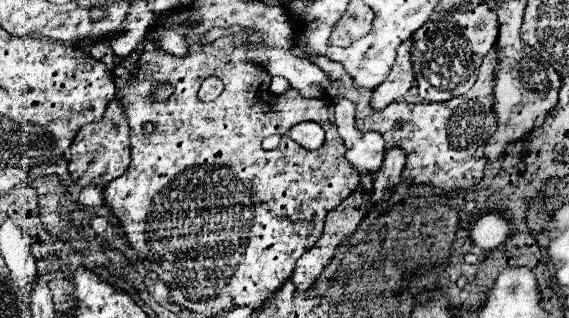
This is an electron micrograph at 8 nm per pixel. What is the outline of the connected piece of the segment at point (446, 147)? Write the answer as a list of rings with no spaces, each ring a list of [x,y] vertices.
[[[495,47],[485,55],[485,59],[483,59],[483,63],[481,63],[481,69],[479,69],[479,77],[477,77],[477,81],[475,81],[475,85],[465,93],[465,95],[461,95],[461,97],[457,97],[457,99],[465,99],[465,101],[475,101],[477,105],[481,105],[481,107],[457,107],[457,99],[449,99],[449,101],[445,101],[445,103],[391,103],[391,105],[387,105],[385,109],[373,109],[371,105],[369,105],[369,101],[371,101],[371,97],[373,97],[373,91],[369,91],[367,87],[357,87],[355,83],[353,83],[353,77],[351,75],[347,75],[347,71],[343,69],[343,65],[341,63],[333,63],[333,61],[329,61],[329,59],[325,59],[325,57],[319,57],[317,61],[313,61],[313,63],[317,63],[317,65],[321,65],[321,69],[325,69],[325,73],[329,73],[329,77],[333,77],[333,79],[337,79],[337,81],[341,81],[341,85],[343,85],[343,93],[349,97],[349,99],[353,99],[355,103],[357,103],[357,129],[361,129],[361,131],[369,131],[369,129],[373,129],[373,131],[379,131],[381,135],[383,135],[383,139],[385,139],[385,147],[389,149],[389,147],[393,147],[393,145],[397,145],[397,147],[401,147],[403,151],[405,151],[405,155],[407,155],[407,163],[405,163],[405,171],[403,171],[403,177],[409,177],[413,183],[429,183],[429,185],[435,185],[435,187],[441,187],[443,191],[451,191],[451,189],[457,189],[457,187],[463,187],[463,189],[471,189],[481,177],[483,177],[483,167],[485,167],[485,155],[483,155],[483,147],[485,147],[485,143],[487,143],[487,137],[491,137],[493,133],[495,133],[495,117],[493,117],[493,71],[495,71],[495,65],[497,65],[497,51],[495,51]]]

